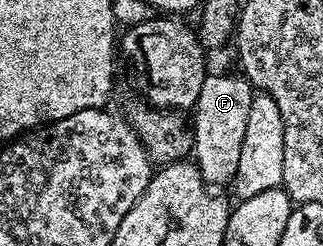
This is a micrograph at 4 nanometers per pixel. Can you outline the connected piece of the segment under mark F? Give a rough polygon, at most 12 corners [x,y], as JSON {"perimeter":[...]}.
{"perimeter":[[207,74],[192,109],[192,159],[233,184],[256,91]]}

